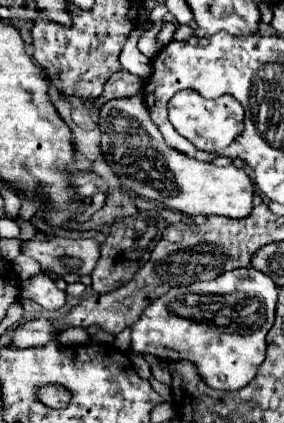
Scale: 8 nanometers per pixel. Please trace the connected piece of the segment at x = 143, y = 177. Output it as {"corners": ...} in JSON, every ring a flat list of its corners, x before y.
{"corners":[[141,97,131,99,111,99,107,101,99,111,97,127,101,131,101,151,105,161,109,163,111,171,119,177,121,185,127,189,133,189,137,195,143,195,147,199,159,201,163,205,169,205,171,209,183,211,187,215,221,215,231,219,243,219,249,217,253,211,253,185,247,177,247,173,235,165,227,167,215,167,213,163,201,163,191,161,191,157,183,157,181,153,175,153,175,149,167,149,167,143,163,141,163,135,159,129,155,129,147,105]]}

